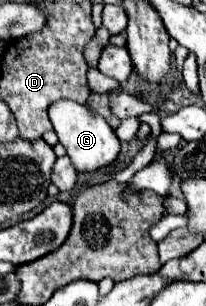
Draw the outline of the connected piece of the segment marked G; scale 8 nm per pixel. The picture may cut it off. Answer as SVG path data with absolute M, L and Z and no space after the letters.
M56 101L50 107L50 121L78 173L90 173L90 171L102 169L110 165L120 153L120 141L114 129L106 123L102 115L94 113L88 105L80 105L76 101Z

